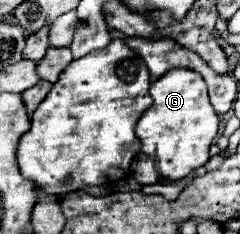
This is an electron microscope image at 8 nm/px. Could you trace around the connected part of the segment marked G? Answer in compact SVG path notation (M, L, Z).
M170 69L150 85L154 103L136 125L142 151L158 161L158 171L166 179L182 179L208 161L208 149L218 133L218 115L208 101L204 79L194 69Z

